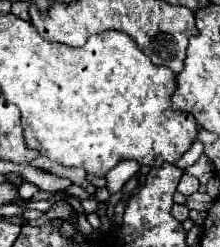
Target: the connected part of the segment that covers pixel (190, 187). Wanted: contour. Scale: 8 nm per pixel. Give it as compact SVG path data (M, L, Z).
M183 173L181 181L179 181L179 187L177 187L177 191L179 191L179 193L183 193L185 197L189 197L189 195L193 195L197 189L199 189L199 181L197 181L197 177Z

